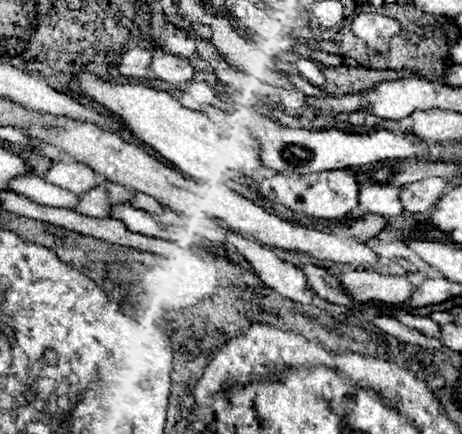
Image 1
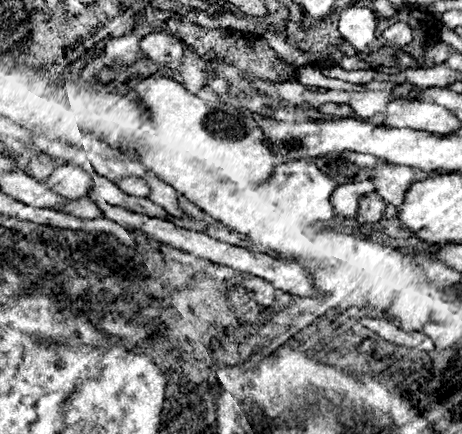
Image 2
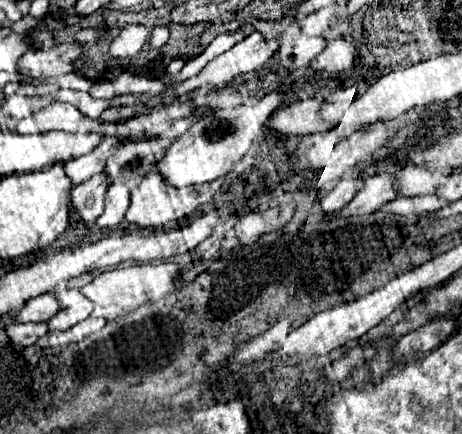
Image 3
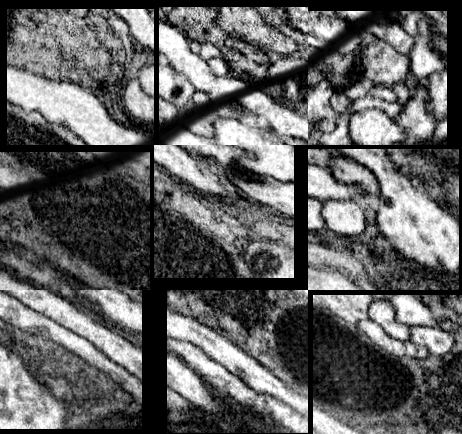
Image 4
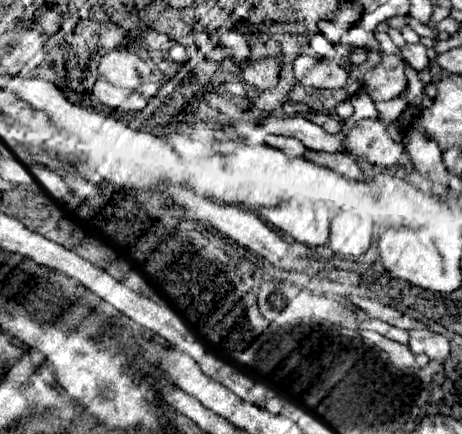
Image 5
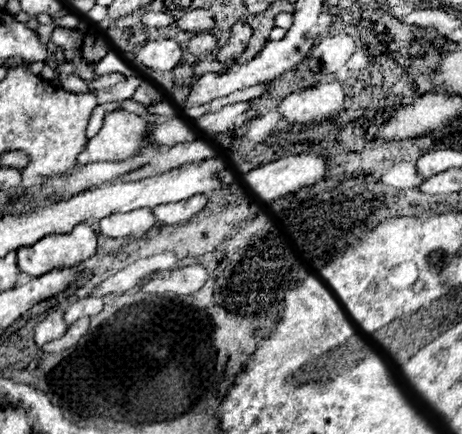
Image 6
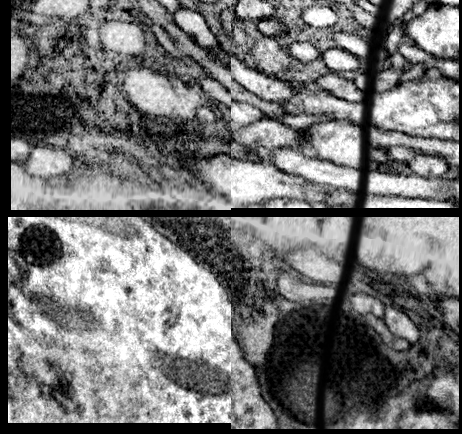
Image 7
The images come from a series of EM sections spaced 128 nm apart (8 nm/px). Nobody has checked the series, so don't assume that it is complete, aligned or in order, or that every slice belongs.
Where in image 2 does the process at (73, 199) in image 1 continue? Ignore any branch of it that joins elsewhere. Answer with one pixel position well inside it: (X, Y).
(19, 185)

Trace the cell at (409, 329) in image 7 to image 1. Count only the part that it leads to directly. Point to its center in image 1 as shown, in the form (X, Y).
(458, 337)

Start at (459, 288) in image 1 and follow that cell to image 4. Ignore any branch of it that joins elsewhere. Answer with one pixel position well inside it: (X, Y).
(383, 312)

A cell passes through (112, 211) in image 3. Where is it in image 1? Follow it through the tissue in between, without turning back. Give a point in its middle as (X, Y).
(386, 201)

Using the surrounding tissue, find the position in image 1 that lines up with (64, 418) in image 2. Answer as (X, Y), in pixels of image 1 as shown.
(53, 413)

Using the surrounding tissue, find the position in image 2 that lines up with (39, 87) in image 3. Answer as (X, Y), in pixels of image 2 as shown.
(416, 86)

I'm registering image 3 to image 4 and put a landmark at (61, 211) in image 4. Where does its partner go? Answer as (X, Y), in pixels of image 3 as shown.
(385, 232)

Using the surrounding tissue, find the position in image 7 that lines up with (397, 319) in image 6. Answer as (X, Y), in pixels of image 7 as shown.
(77, 299)

